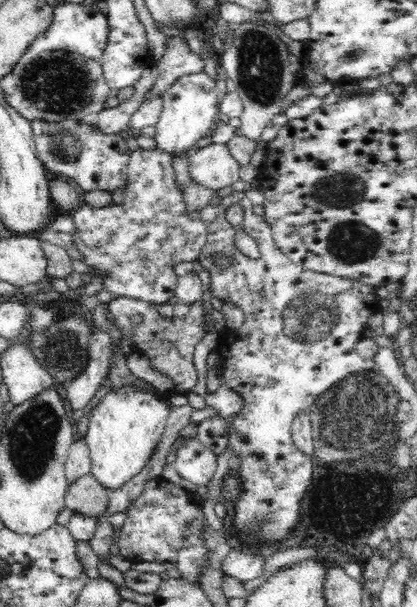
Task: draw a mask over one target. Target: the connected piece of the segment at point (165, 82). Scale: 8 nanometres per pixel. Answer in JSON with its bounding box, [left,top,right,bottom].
[145,36,204,101]

